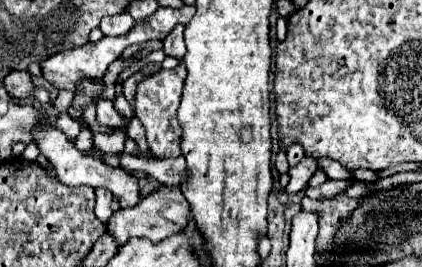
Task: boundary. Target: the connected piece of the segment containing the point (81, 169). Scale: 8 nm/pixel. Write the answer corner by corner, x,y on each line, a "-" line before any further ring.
54,126
38,128
36,130
36,144
38,144
40,152
54,164
56,176
66,186
82,186
82,184
92,186
92,188
104,186
114,192
114,196
120,202
120,208
130,208
130,206
136,206
136,202
140,202
140,186
138,186
138,178
134,174
130,174
122,168
112,168
96,156
84,156
72,142
68,142
68,138
58,128
54,128

